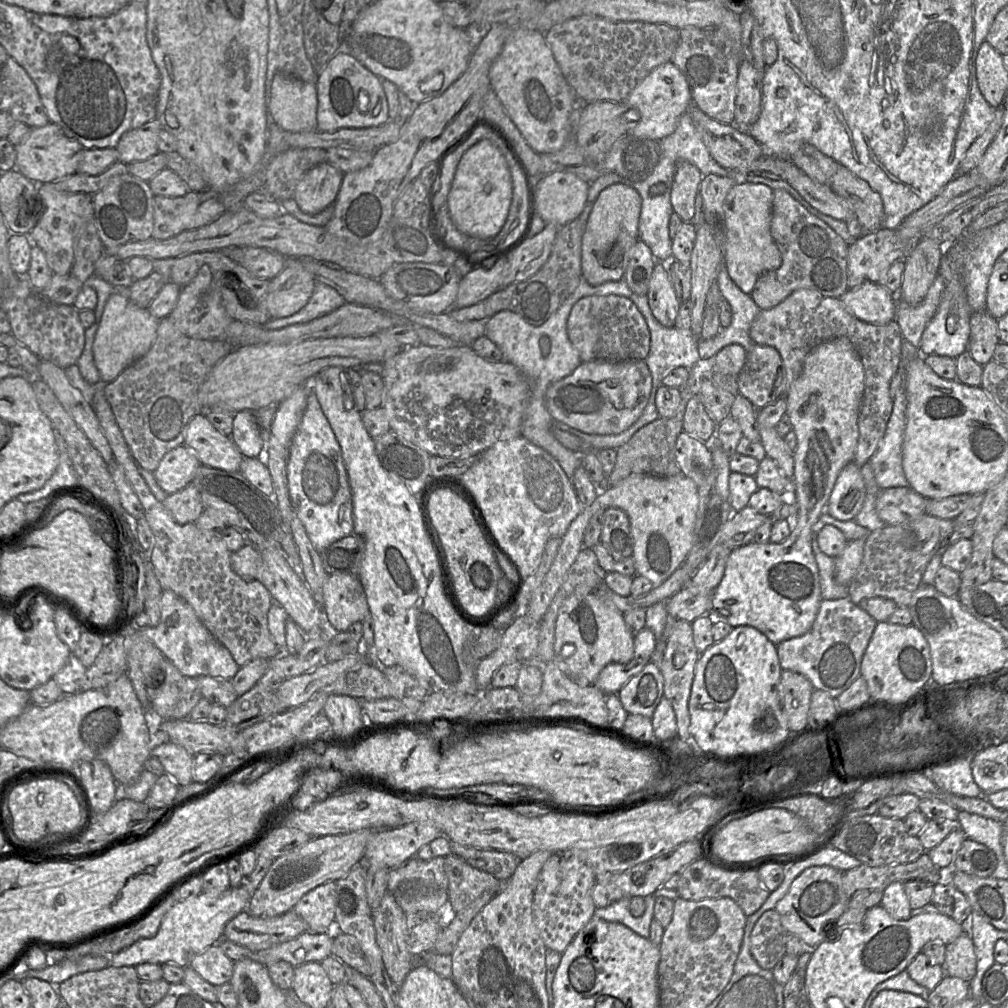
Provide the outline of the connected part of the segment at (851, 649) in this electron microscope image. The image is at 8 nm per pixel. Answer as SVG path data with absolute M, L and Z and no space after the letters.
M848 597L835 600L822 599L811 629L801 636L784 640L776 645L780 666L782 670L793 671L805 676L814 689L823 690L836 699L860 676L862 657L876 623L868 613L859 605L851 602Z

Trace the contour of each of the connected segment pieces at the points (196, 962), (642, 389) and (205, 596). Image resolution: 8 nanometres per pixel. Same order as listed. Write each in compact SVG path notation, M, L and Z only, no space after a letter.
M217 944L196 955L189 966L214 987L229 983L234 970L234 962Z
M644 360L582 362L570 375L548 386L545 407L555 422L587 434L616 435L640 417L651 389L651 372Z
M102 392L96 393L92 408L111 447L114 460L139 498L154 537L149 560L163 590L172 590L189 603L211 634L225 646L239 667L254 659L272 659L281 654L268 629L268 611L273 599L264 585L243 579L231 568L231 553L220 534L200 530L195 523L178 524L170 511L151 493L137 470L129 447Z

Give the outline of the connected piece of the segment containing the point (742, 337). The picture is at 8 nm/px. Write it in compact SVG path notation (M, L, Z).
M724 256L717 283L723 297L732 307L732 321L713 338L707 340L699 338L698 351L703 361L714 360L718 352L730 344L739 344L746 350L750 349L755 344L750 337L750 328L761 311L752 296L744 293L730 278L724 266Z

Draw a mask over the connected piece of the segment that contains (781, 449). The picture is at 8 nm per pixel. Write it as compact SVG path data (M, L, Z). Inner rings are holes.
M759 426L761 443L764 447L767 457L773 459L782 473L790 480L794 476L794 456L785 441L780 436L775 427Z

